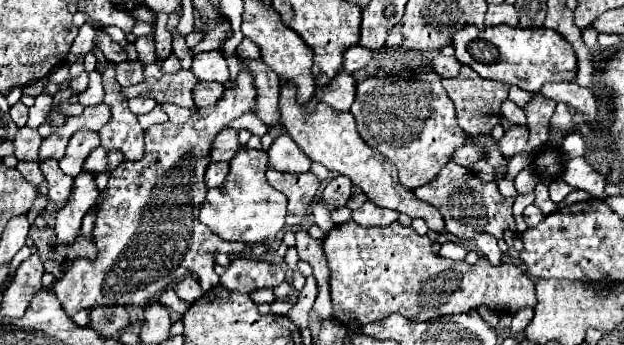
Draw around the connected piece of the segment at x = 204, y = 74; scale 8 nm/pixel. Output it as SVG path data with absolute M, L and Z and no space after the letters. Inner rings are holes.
M219 51L199 53L193 57L191 71L199 81L215 81L215 83L227 83L229 81L229 69L227 61Z

